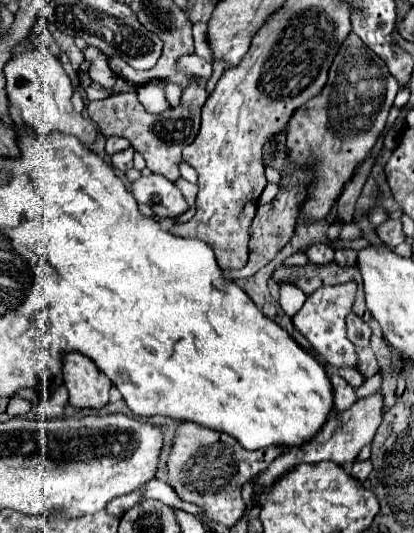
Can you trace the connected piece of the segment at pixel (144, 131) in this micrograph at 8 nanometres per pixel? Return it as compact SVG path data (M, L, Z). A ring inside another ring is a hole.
M207 79L187 87L181 95L179 107L169 107L167 111L163 111L159 115L153 115L153 113L145 111L145 107L137 99L137 91L127 91L127 93L121 93L121 95L111 95L103 101L91 101L87 105L89 107L89 117L97 123L99 131L105 137L117 135L117 137L129 139L131 147L135 151L139 151L143 155L143 159L147 161L147 169L151 169L157 175L167 177L169 181L175 181L181 175L179 173L179 165L183 163L181 149L185 145L189 145L199 133L201 107L207 101L205 83L207 83Z

